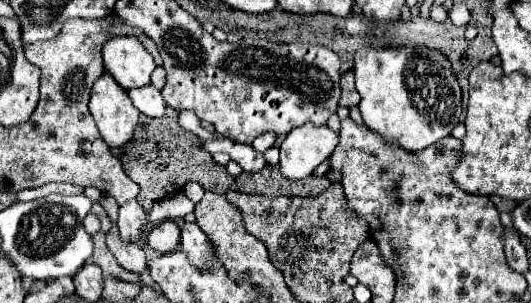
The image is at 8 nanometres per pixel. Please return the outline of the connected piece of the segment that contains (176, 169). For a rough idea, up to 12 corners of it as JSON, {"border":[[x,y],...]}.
{"border":[[178,112],[140,116],[112,152],[146,212],[182,192],[212,156]]}

